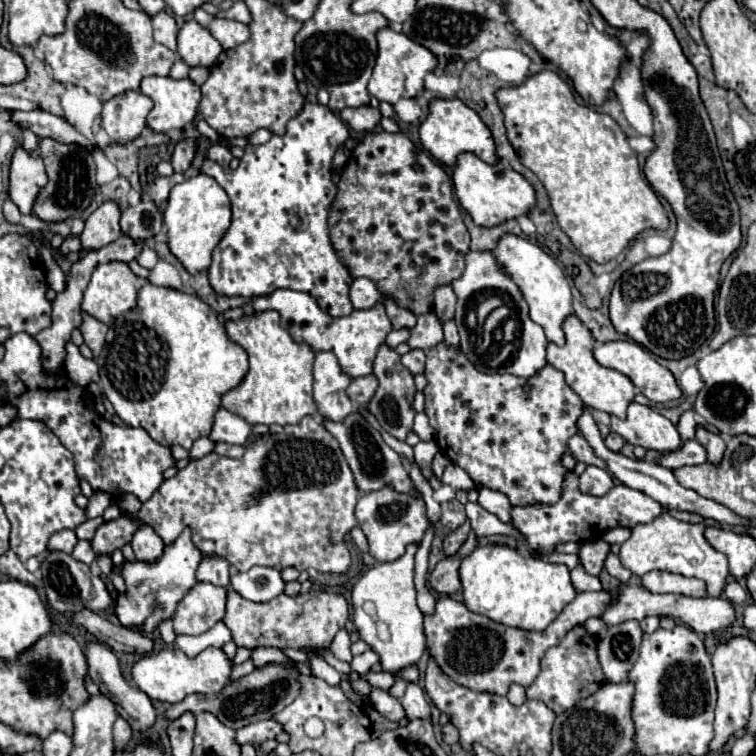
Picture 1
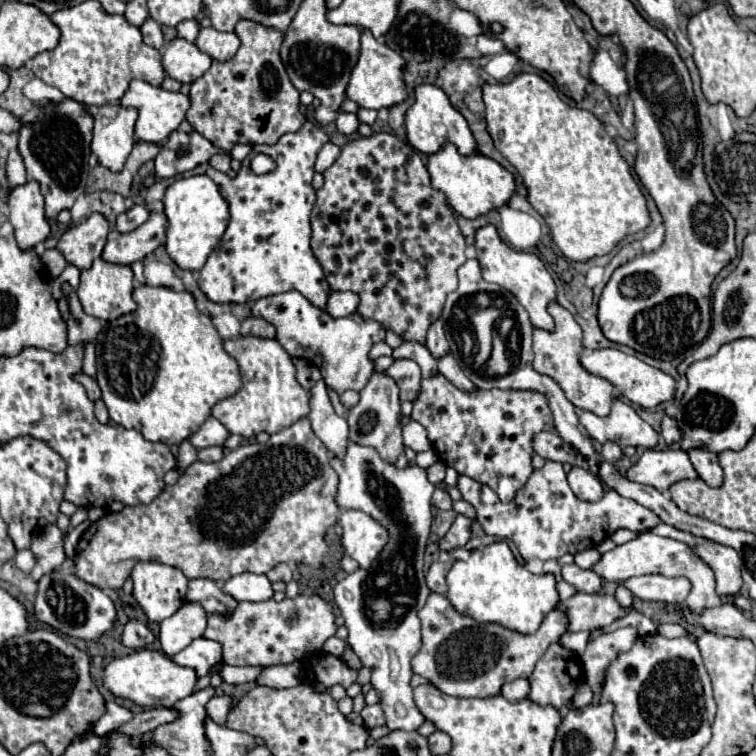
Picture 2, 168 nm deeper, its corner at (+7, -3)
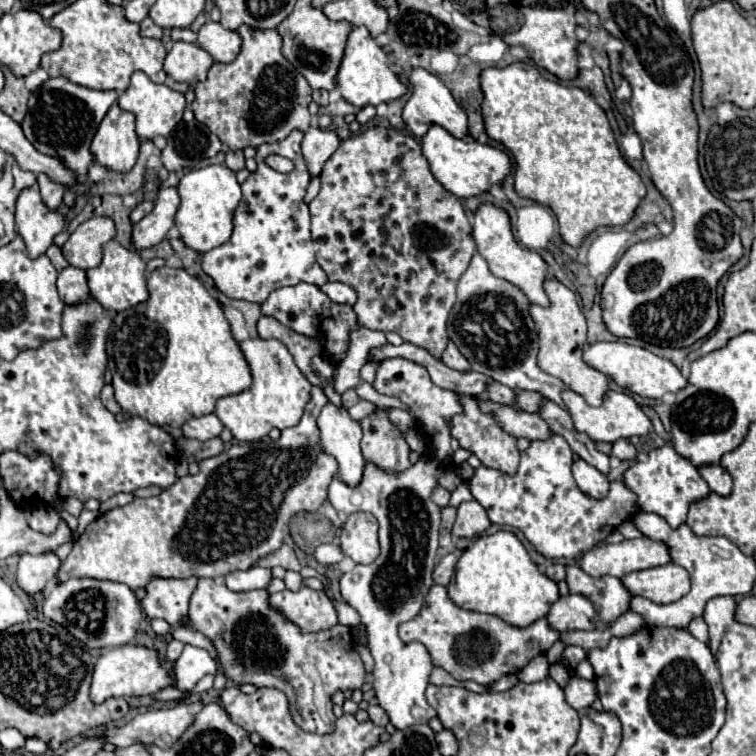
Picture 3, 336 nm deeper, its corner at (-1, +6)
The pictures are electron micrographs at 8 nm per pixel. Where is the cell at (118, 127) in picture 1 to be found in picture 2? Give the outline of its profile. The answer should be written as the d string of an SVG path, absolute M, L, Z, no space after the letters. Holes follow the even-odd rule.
M121 105L99 107L91 139L91 151L97 155L99 165L107 167L109 171L123 169L135 145L133 133L135 121L137 121L135 109L125 109Z

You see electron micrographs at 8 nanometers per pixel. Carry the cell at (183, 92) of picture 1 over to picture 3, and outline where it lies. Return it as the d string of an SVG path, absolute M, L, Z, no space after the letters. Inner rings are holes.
M137 70L131 76L129 88L119 98L119 106L137 116L137 136L153 140L155 136L169 136L171 134L173 126L177 126L177 122L181 122L187 102L185 102L185 94L181 94L165 84L153 82L145 72Z

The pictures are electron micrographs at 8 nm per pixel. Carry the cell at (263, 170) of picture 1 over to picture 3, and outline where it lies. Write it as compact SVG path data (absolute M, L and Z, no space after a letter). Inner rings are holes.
M293 130L285 140L273 142L273 144L261 144L257 148L257 154L255 154L257 170L251 172L249 178L241 184L243 200L239 202L239 208L235 210L235 218L233 218L235 228L233 228L231 238L225 244L205 252L203 258L201 258L205 274L209 274L213 278L213 282L215 282L215 286L229 298L249 300L249 302L259 302L261 304L277 288L295 286L299 282L309 282L309 284L315 284L315 286L323 286L327 282L325 270L321 270L321 266L315 260L315 246L313 246L311 228L309 228L309 206L303 200L311 176L309 176L307 164L303 160L301 140L303 140L303 132ZM273 152L289 158L295 164L293 172L279 174L279 172L271 170L265 164L265 156L269 156Z

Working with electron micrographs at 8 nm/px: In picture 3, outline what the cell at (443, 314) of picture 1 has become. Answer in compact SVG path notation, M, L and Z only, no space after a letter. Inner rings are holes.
M451 340L447 342L447 348L445 348L445 352L443 352L441 360L443 360L449 368L455 368L455 370L465 370L465 372L469 372L469 370L471 370L469 362L465 360L465 356L457 350L457 346L455 346Z

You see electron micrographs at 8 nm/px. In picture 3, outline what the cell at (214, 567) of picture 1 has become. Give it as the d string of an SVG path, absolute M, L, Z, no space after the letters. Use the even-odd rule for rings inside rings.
M199 578L199 584L191 596L189 606L189 620L191 628L207 634L219 652L219 660L223 664L223 672L227 678L231 678L235 684L255 684L261 686L275 686L281 688L291 702L293 718L295 722L309 732L315 734L327 734L333 732L335 726L335 714L333 714L333 702L331 696L339 690L355 690L363 686L365 680L365 668L355 652L351 628L347 626L333 626L333 630L323 630L321 638L317 634L301 634L297 626L291 622L285 622L277 610L269 610L267 602L267 590L251 590L251 592L233 592L223 582L213 578Z

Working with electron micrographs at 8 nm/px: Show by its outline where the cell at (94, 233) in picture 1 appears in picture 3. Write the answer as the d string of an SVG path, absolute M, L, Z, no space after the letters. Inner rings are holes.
M89 218L63 244L63 254L71 266L89 270L101 264L103 244L115 238L115 222L111 218Z

